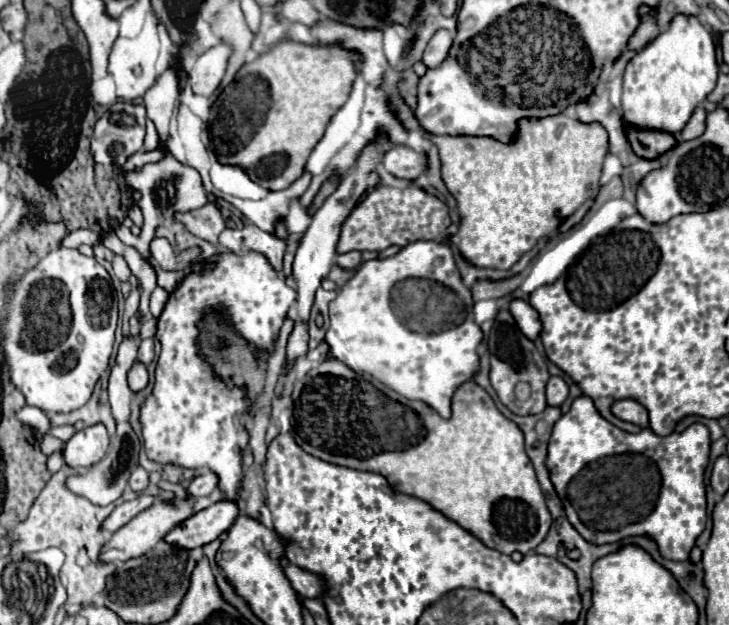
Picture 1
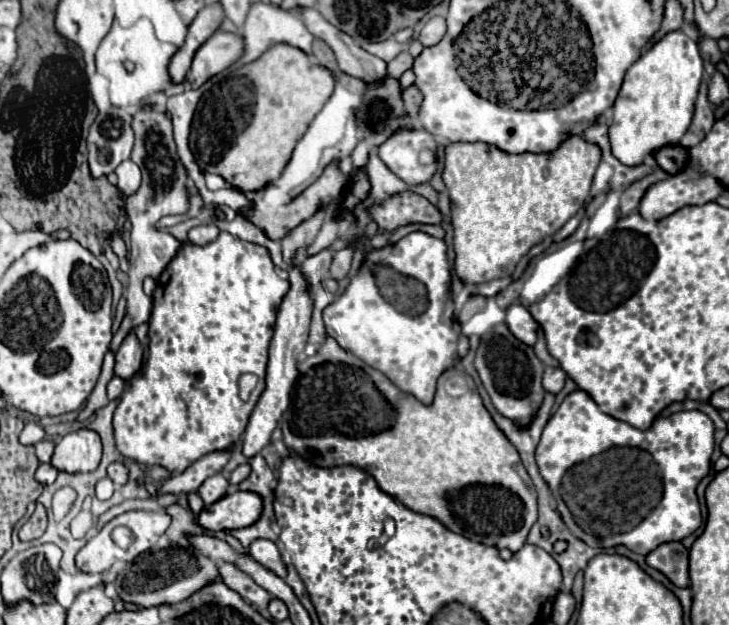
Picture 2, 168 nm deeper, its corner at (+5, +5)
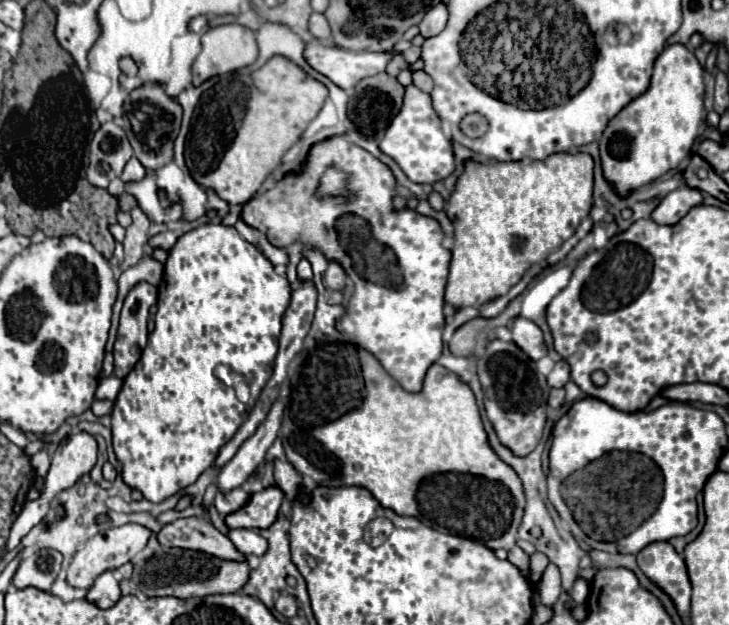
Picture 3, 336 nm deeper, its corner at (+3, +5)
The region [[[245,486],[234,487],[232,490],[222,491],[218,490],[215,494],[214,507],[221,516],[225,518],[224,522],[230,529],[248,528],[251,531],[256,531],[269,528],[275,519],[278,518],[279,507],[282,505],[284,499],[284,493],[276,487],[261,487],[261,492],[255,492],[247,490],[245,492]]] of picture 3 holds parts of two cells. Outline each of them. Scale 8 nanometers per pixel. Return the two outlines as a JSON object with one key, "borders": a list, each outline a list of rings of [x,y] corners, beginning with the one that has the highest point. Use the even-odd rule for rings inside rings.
{"borders":[[[[261,487],[261,492],[251,491],[245,505],[239,510],[224,516],[225,524],[230,529],[248,528],[256,531],[269,528],[278,518],[284,493],[276,487]]],[[[245,486],[234,487],[232,490],[222,491],[218,490],[215,494],[214,507],[221,516],[231,514],[235,510],[239,510],[241,506],[245,505],[250,496],[249,490],[245,492]]]]}

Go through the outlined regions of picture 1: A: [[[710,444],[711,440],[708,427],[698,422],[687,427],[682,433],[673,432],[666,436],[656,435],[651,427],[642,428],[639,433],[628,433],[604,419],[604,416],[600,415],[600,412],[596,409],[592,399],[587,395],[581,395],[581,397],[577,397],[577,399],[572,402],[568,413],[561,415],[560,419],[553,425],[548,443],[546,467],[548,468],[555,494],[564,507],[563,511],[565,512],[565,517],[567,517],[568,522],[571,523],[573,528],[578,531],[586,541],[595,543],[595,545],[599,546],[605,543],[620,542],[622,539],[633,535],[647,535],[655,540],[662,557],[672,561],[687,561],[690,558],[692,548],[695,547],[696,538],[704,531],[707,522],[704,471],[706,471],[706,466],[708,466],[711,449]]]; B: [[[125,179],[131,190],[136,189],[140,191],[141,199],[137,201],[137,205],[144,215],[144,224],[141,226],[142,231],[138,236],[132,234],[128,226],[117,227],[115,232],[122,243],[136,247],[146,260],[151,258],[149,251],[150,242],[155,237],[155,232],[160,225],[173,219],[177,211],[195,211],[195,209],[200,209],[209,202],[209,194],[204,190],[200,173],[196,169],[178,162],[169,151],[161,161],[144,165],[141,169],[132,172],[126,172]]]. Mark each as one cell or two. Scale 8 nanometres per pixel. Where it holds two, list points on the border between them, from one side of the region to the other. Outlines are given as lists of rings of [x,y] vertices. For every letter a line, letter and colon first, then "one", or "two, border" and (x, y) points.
A: one
B: one

